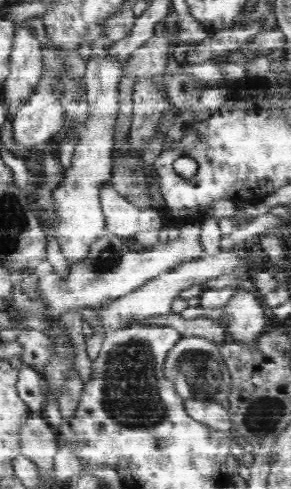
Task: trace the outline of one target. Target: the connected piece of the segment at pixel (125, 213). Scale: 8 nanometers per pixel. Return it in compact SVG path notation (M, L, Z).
M108 180L100 192L101 207L105 217L106 233L116 235L120 244L123 245L123 238L131 239L136 242L134 235L138 231L159 231L162 227L162 218L160 210L154 208L140 208L125 199L118 191L111 186L111 180Z

